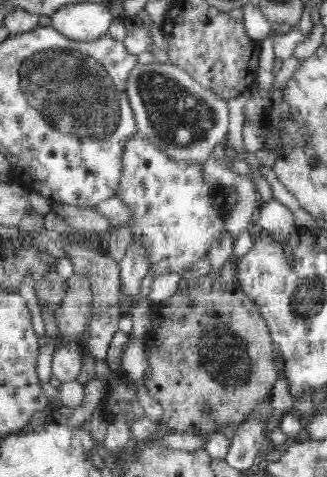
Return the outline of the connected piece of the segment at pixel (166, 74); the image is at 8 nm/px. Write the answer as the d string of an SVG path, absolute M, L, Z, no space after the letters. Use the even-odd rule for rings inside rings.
M136 63L126 81L126 96L136 120L137 132L156 149L182 163L202 165L210 153L224 146L229 132L228 103L209 88L200 86L183 68L171 63Z

